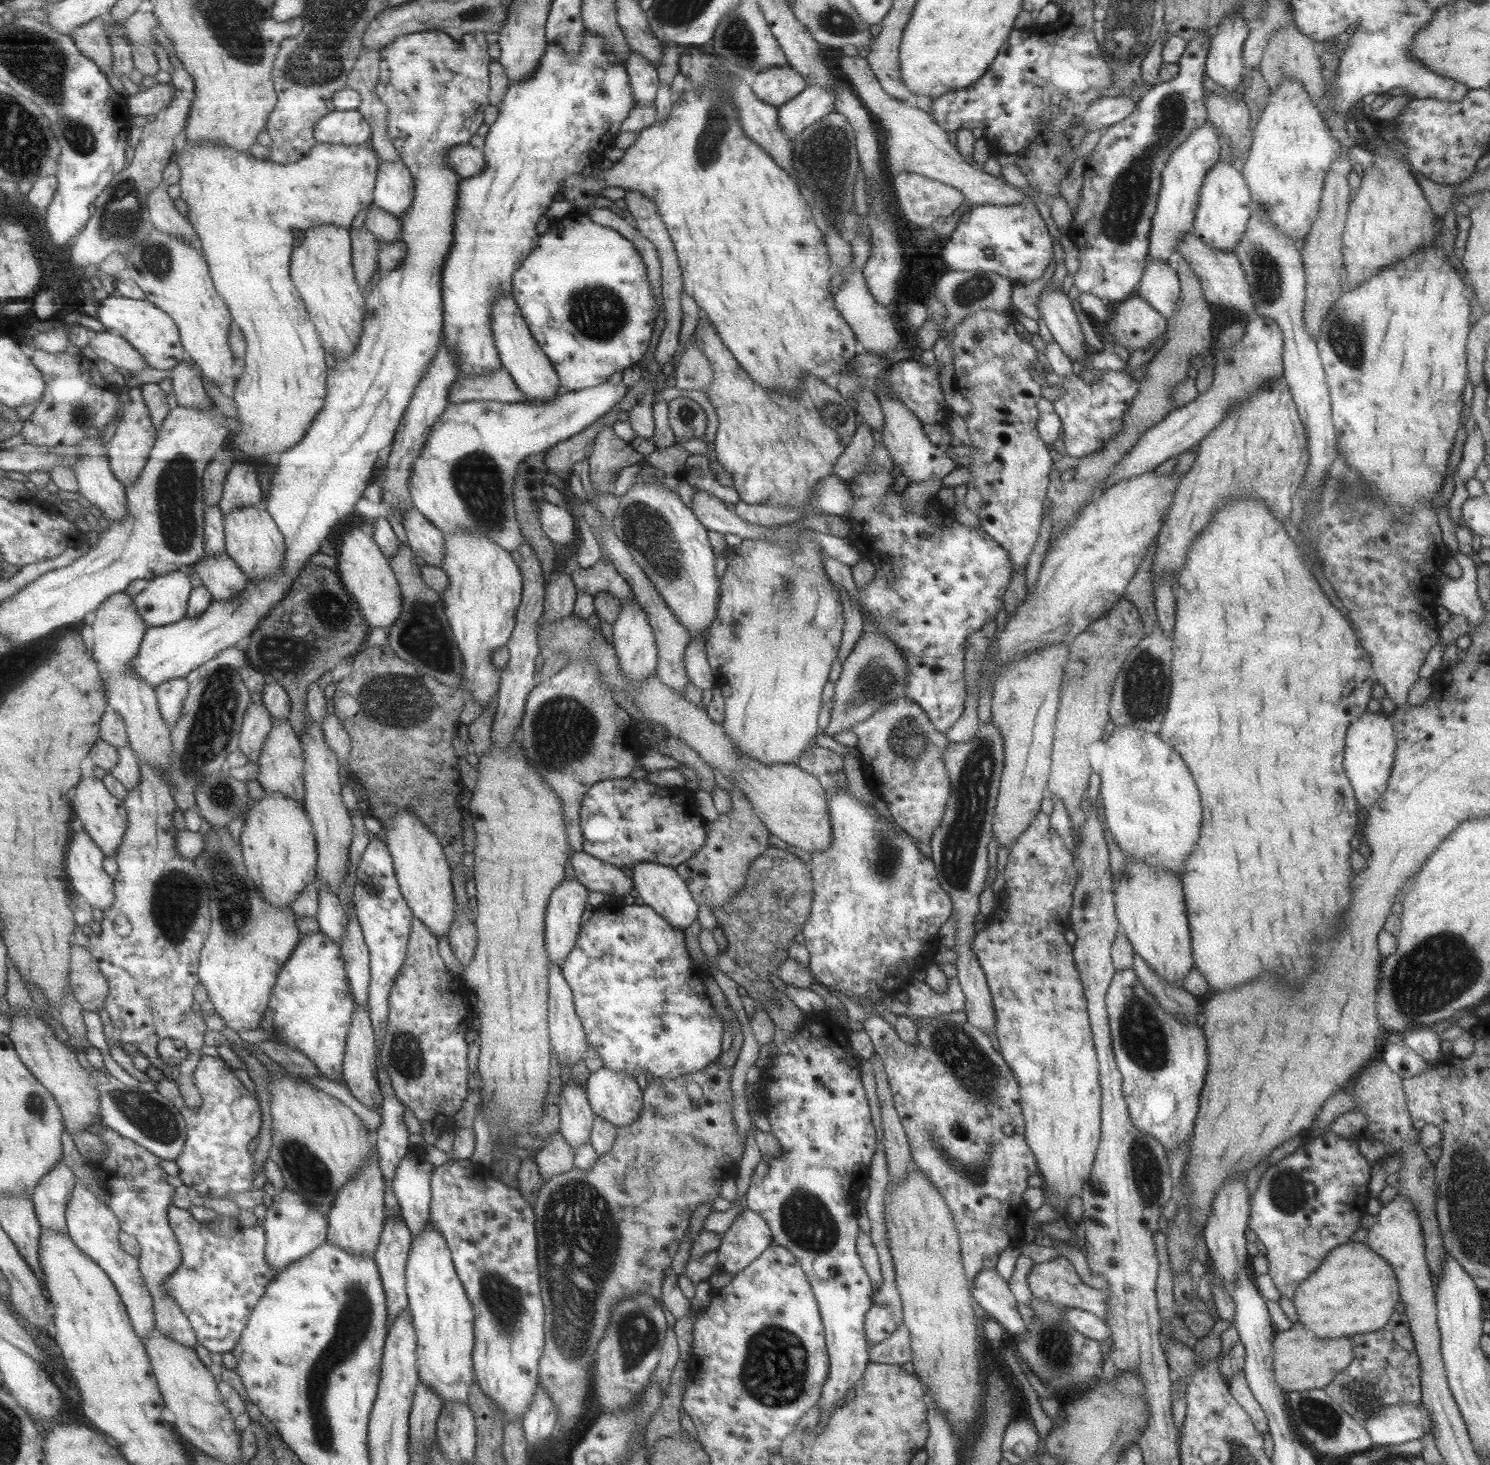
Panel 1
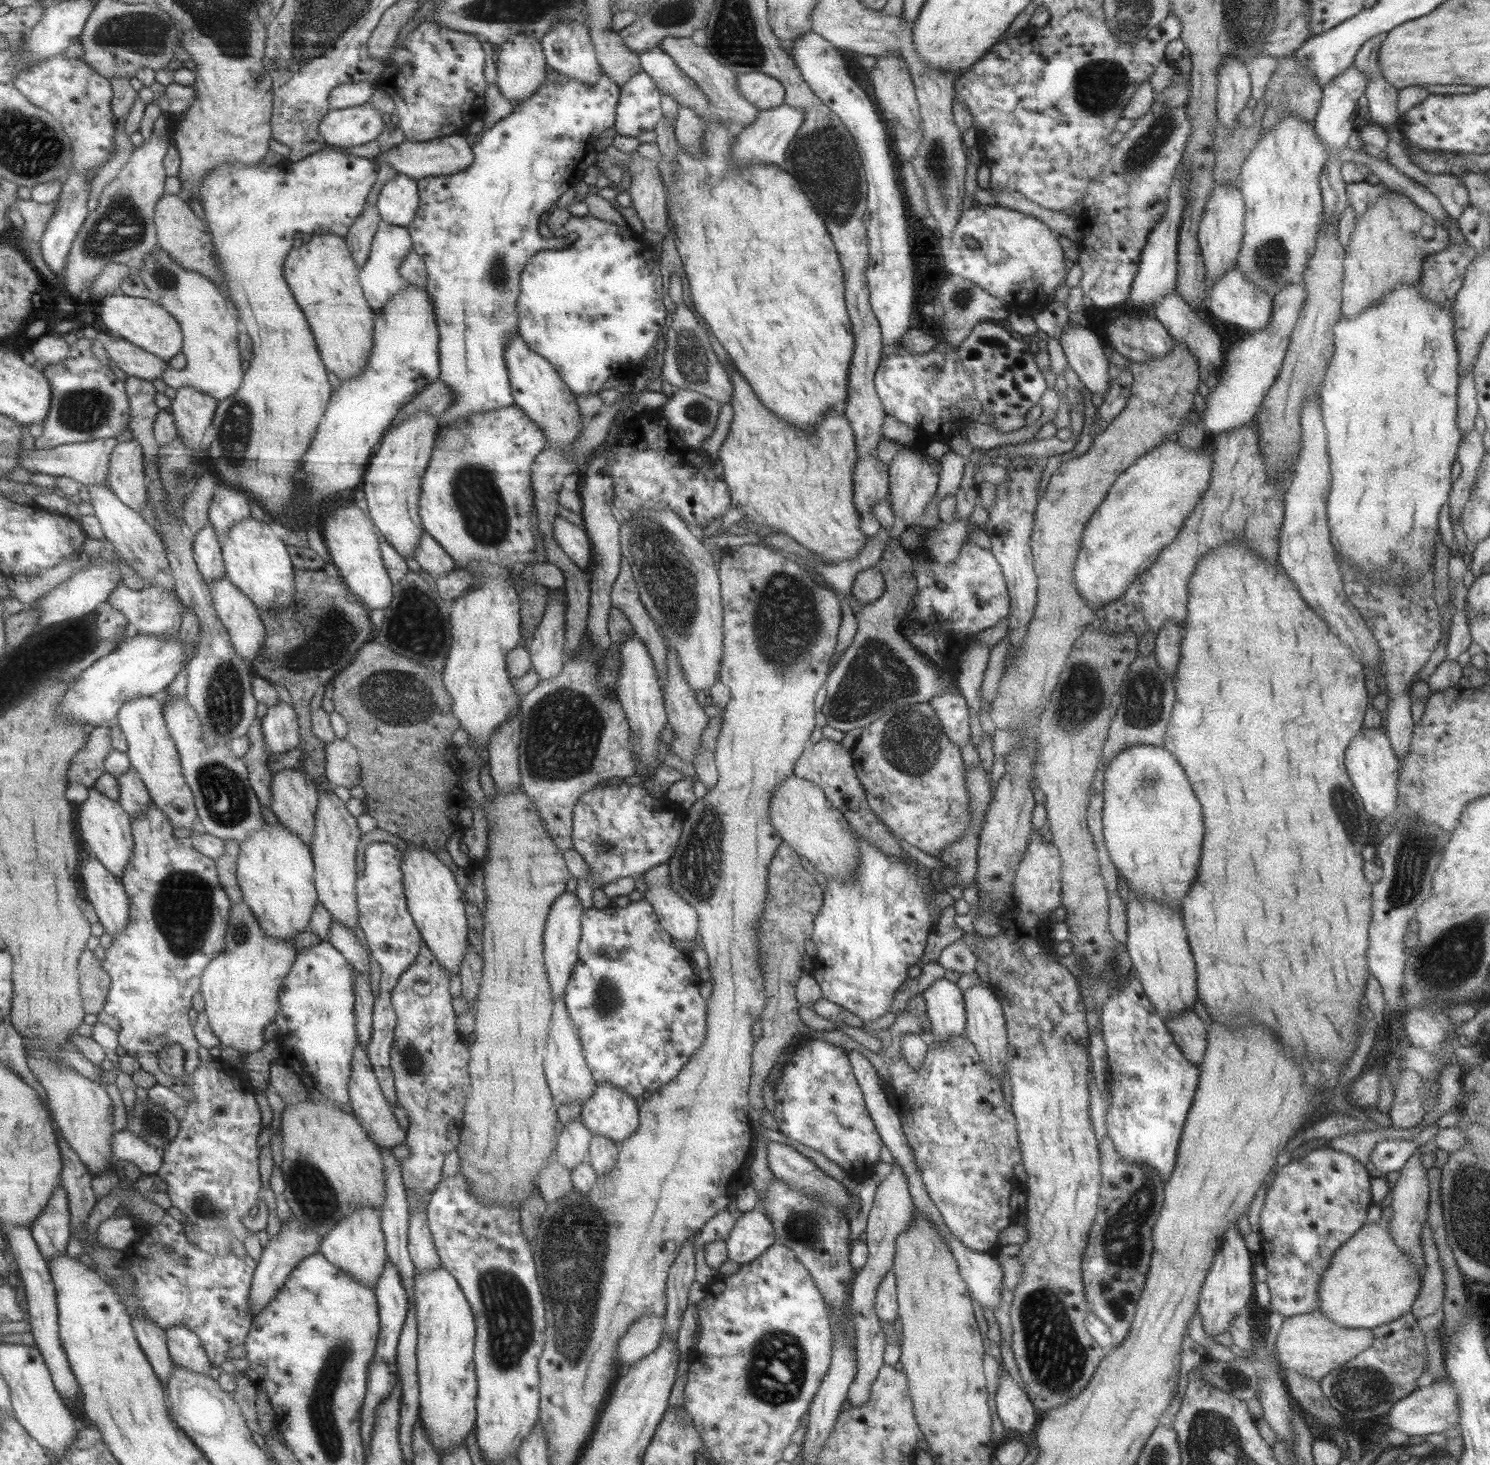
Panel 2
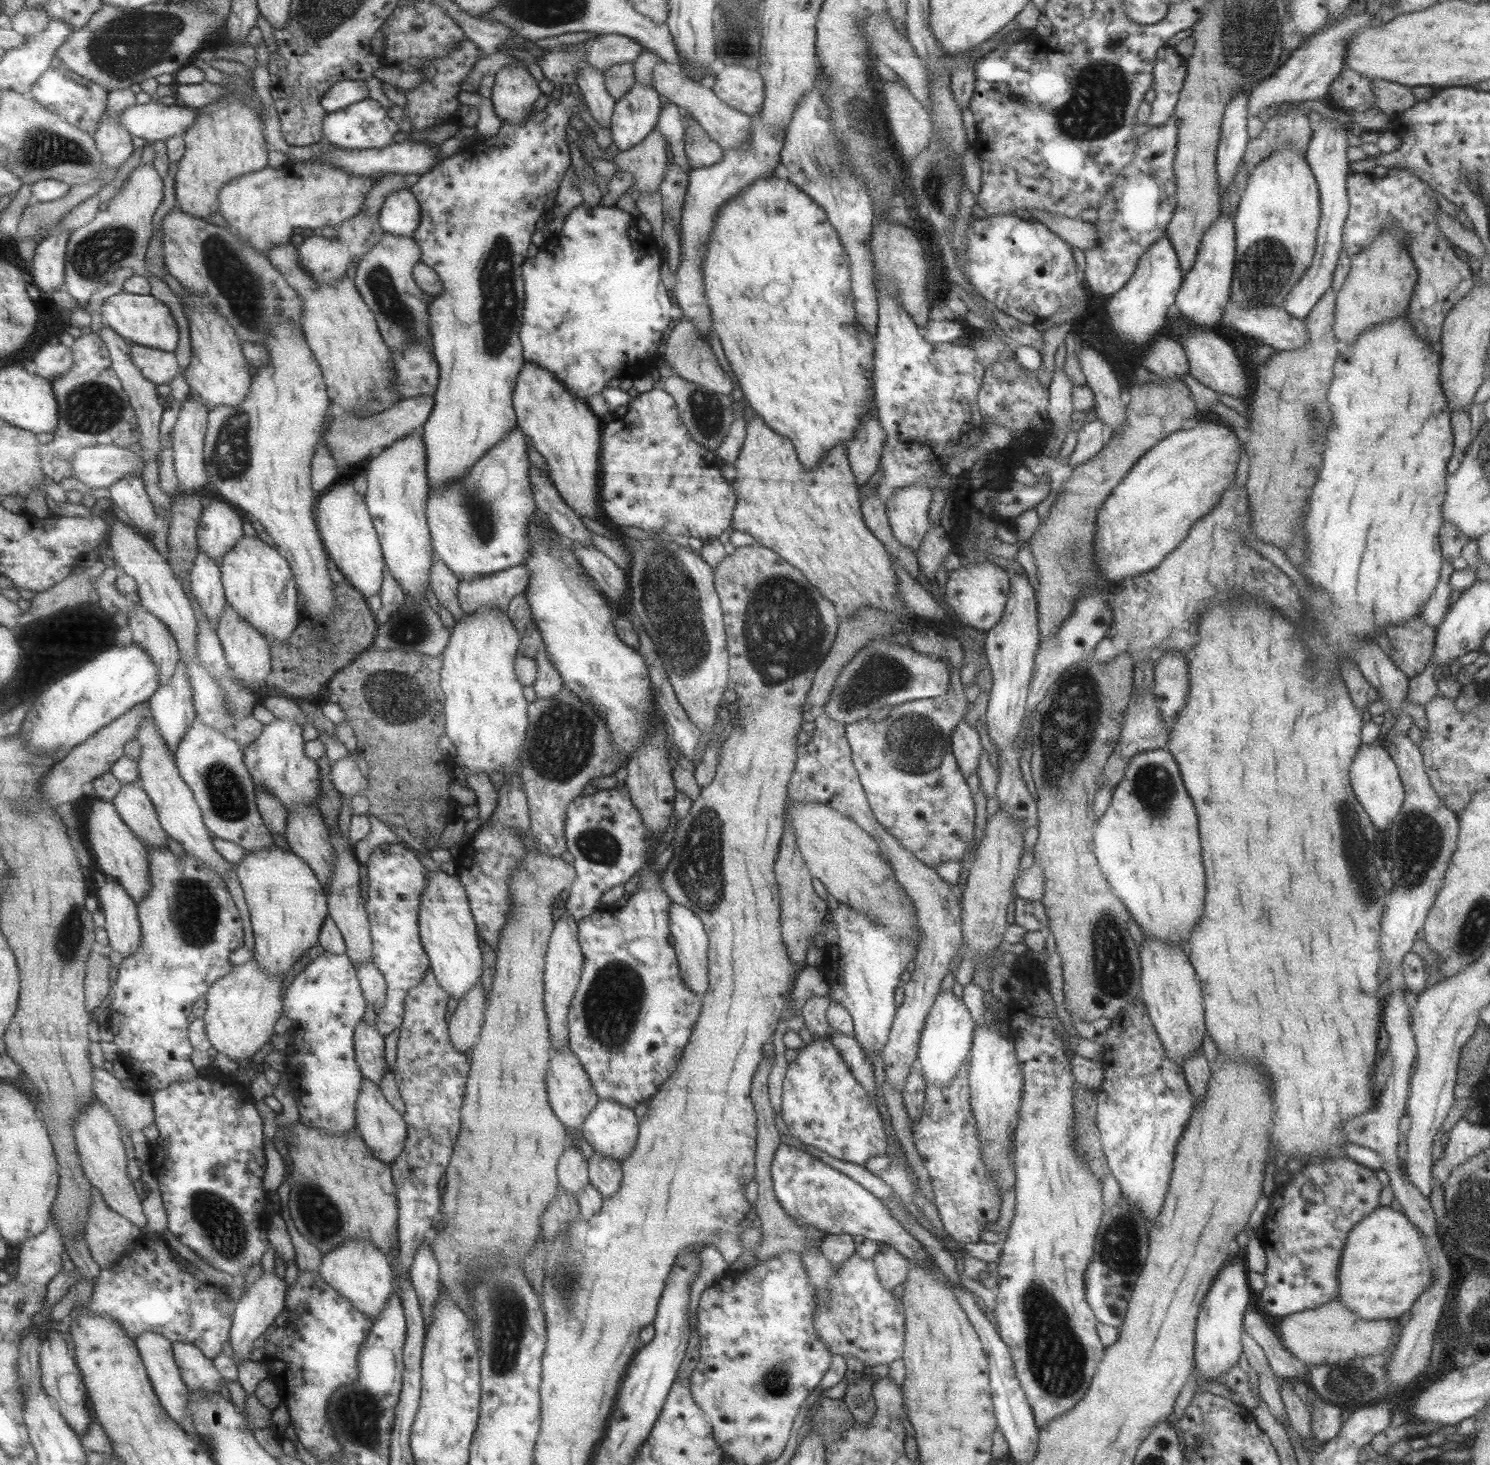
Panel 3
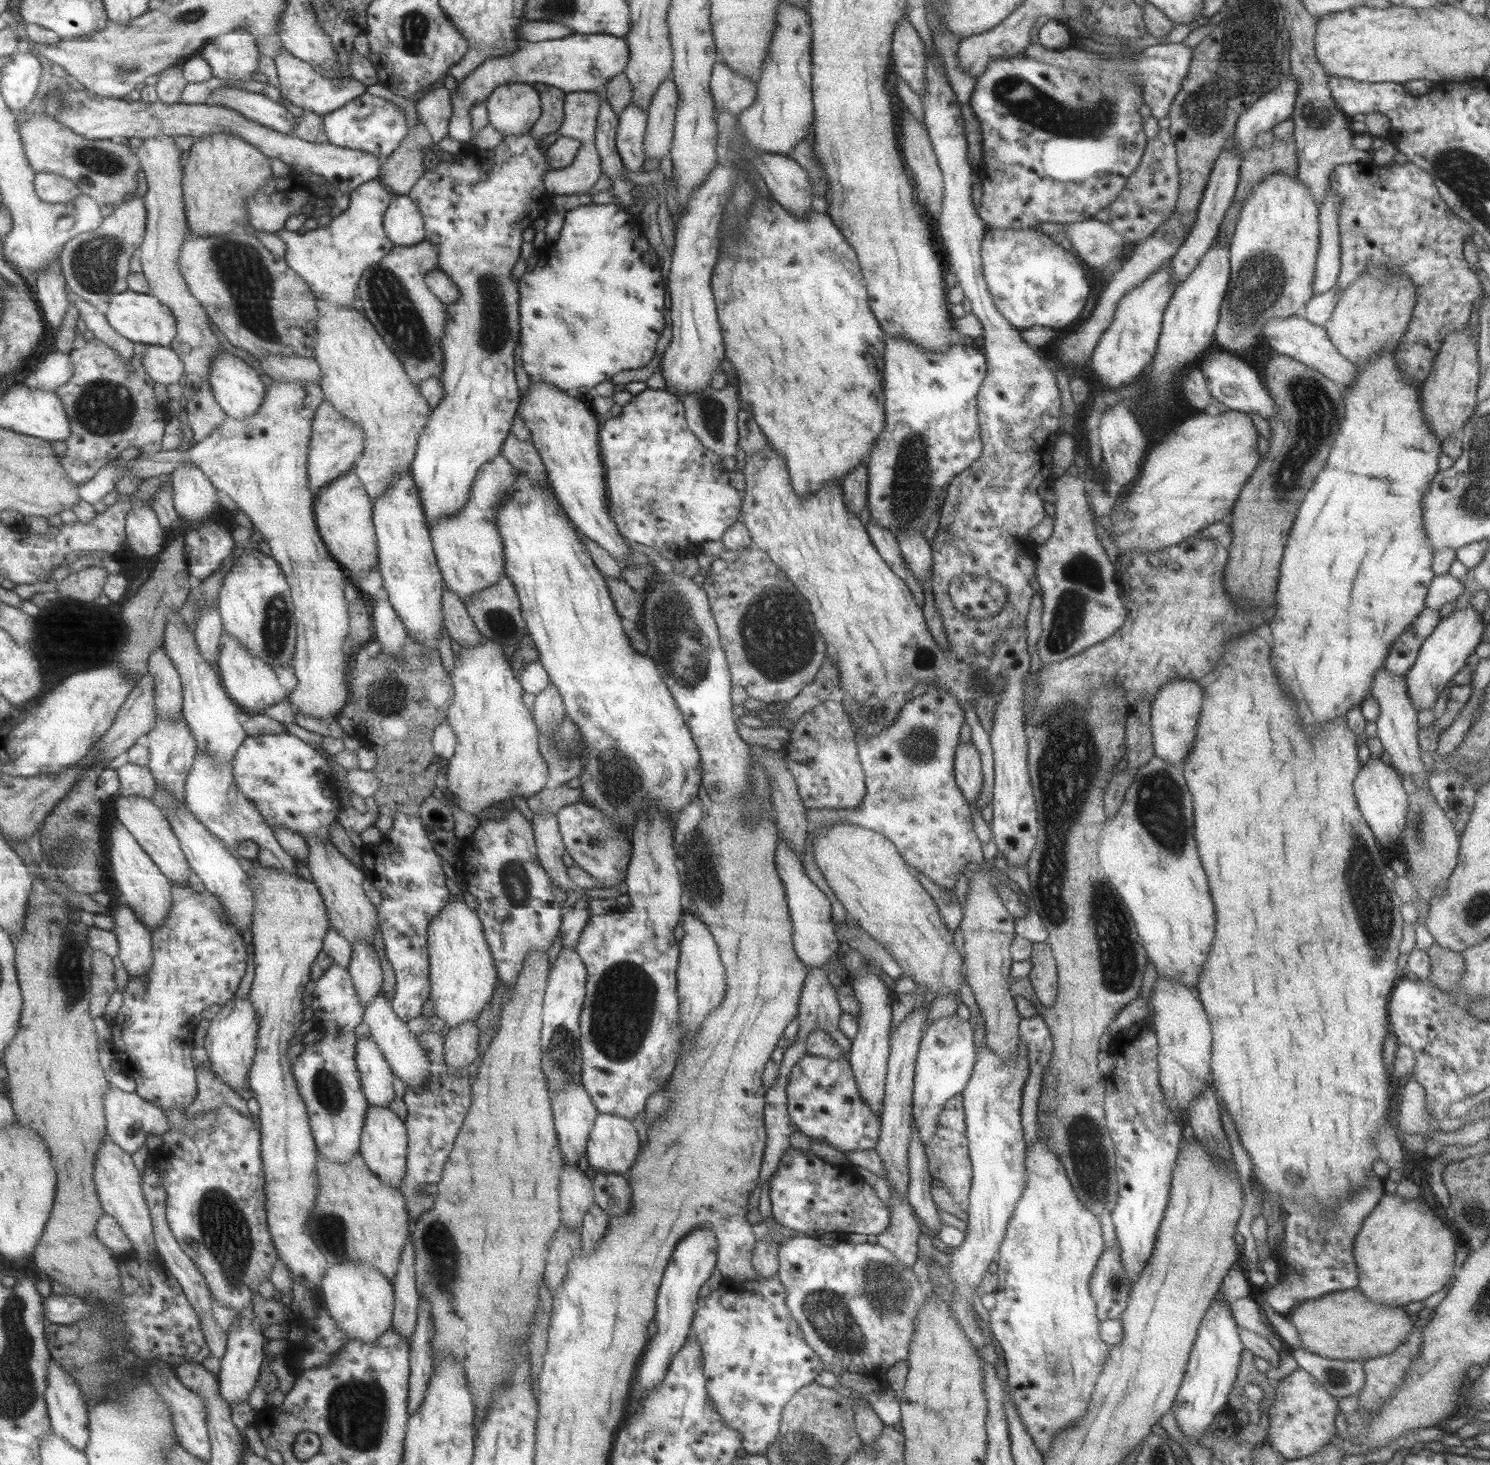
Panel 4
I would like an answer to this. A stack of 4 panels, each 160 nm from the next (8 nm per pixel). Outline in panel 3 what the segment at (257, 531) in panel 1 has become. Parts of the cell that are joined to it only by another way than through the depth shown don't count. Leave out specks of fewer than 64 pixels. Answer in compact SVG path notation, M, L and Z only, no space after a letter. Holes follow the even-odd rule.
M256 534L252 537L243 535L237 546L221 560L221 569L228 604L247 624L266 638L279 642L290 638L295 631L299 612L293 572L286 557L261 542Z

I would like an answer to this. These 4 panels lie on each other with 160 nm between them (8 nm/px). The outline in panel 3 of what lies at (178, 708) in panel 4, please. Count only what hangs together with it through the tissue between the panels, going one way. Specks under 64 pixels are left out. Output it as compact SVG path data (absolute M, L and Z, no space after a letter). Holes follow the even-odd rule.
M109 567L97 581L97 590L101 596L107 596L111 600L115 600L115 606L118 606L119 610L127 612L127 618L129 618L128 625L131 628L133 634L133 642L140 644L154 660L156 668L159 669L159 679L161 679L160 686L171 683L175 670L178 670L178 663L180 662L180 650L177 644L175 635L169 630L163 621L155 616L152 612L149 612L142 604L140 604L139 597L130 597L117 590L115 581L119 576L119 572L115 570L115 567Z

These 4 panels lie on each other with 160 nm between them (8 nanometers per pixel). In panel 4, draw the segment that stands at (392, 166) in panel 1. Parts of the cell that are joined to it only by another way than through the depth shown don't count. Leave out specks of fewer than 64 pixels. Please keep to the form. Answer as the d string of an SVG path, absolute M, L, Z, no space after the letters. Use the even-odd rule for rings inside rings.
M406 195L391 198L382 218L382 227L393 245L411 246L425 238L421 213Z

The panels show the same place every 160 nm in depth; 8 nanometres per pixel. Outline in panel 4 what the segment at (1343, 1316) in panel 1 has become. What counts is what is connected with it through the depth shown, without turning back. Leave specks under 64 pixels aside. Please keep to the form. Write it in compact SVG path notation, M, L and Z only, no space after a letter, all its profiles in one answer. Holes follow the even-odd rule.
M1384 1192L1354 1238L1352 1253L1358 1270L1358 1283L1355 1287L1372 1303L1403 1307L1408 1302L1423 1301L1431 1294L1443 1290L1443 1286L1453 1276L1453 1260L1459 1243L1457 1232L1447 1228L1423 1199L1405 1199L1396 1193Z

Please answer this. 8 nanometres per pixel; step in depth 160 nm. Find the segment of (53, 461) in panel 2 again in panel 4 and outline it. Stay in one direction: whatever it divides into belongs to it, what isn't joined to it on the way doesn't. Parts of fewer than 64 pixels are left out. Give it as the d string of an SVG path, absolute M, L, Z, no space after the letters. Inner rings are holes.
M272 381L267 388L264 400L261 401L255 415L245 421L227 416L219 429L195 446L182 450L165 450L155 454L141 452L131 463L121 467L127 476L135 474L143 480L173 475L181 465L193 463L214 482L214 485L225 492L245 512L262 541L270 548L271 558L277 561L290 585L290 596L293 598L294 620L298 623L298 643L294 646L294 656L290 660L296 685L288 692L286 699L291 708L312 718L336 718L348 702L347 673L354 659L345 648L349 619L344 582L348 575L341 565L331 556L317 533L313 514L313 501L317 493L308 489L307 456L311 440L311 418L319 404L324 401L322 390L312 382L277 382Z

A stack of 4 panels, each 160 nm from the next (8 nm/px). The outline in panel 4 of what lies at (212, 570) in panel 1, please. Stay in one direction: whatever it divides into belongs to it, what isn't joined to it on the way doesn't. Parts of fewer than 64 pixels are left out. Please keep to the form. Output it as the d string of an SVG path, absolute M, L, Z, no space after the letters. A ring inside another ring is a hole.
M227 632L225 635L229 639L220 649L218 666L222 684L231 698L247 714L262 712L271 704L277 704L277 702L284 700L288 696L288 690L279 683L278 677L274 674L274 669L262 660L251 656L232 634Z

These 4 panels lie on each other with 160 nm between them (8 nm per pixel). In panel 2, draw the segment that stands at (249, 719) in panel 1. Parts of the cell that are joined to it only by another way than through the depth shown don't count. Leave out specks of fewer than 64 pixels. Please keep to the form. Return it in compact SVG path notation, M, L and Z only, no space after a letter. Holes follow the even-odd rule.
M259 718L254 719L246 735L250 740L249 750L244 756L247 761L248 781L260 806L269 807L273 773L268 769L268 754L262 739Z

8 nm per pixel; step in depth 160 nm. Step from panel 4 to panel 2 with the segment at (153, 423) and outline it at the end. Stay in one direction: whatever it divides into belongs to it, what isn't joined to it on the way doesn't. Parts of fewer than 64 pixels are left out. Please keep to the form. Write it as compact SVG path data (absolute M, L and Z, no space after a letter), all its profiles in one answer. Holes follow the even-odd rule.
M91 339L77 340L65 362L48 366L44 372L52 384L53 402L43 423L44 432L35 440L36 448L47 450L77 442L116 439L121 432L131 431L132 409L126 381L119 380L117 374L95 356Z

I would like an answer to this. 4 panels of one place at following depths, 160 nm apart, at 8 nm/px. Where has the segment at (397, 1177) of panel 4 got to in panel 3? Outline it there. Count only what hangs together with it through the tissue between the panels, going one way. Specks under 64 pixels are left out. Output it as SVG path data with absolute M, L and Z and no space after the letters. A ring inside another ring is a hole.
M364 1078L355 1101L355 1122L360 1137L377 1161L390 1165L399 1157L406 1141L405 1121L402 1119L402 1115L393 1109L391 1104L381 1095L379 1087Z

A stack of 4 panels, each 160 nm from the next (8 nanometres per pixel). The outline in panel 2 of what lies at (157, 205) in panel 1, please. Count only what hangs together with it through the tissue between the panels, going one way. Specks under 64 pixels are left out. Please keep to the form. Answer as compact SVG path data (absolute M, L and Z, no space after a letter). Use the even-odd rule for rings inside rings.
M165 194L156 208L155 220L158 228L158 246L164 248L183 268L200 272L217 284L228 297L231 296L228 278L220 267L220 258L216 253L214 234L210 224L191 210L188 201L183 202L179 196Z

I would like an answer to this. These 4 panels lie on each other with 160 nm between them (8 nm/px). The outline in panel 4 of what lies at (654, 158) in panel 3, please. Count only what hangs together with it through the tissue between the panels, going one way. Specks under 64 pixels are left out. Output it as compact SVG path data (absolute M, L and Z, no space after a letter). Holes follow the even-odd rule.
M669 75L653 93L646 115L646 129L642 149L647 157L660 160L661 156L667 156L671 146L674 114L678 92Z

